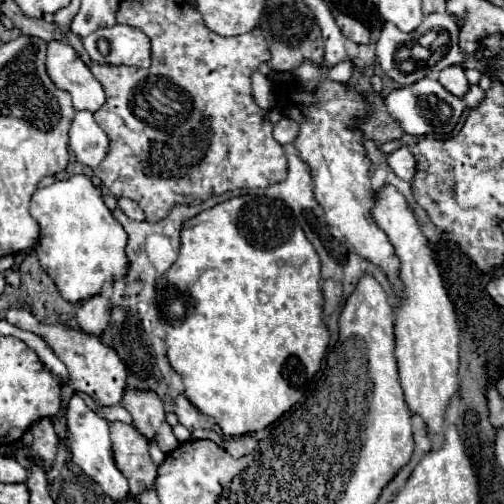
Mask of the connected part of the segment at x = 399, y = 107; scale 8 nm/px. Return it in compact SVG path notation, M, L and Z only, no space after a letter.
M425 77L417 83L411 83L407 87L399 87L393 89L385 99L383 99L387 113L401 125L401 129L409 135L447 135L453 131L453 127L457 125L457 121L461 119L463 111L465 111L465 101L451 95L437 79L433 77Z

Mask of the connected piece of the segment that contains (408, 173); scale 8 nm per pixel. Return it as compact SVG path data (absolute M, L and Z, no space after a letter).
M409 147L397 149L389 157L385 157L385 161L391 165L391 169L395 171L397 177L401 177L405 181L413 181L415 171L417 171L417 163L415 163L415 157L413 157Z

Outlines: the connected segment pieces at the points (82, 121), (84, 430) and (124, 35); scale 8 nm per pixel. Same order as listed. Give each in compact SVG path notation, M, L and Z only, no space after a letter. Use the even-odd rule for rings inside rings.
M77 111L69 129L69 149L75 153L77 161L95 169L109 147L105 131L97 125L91 111Z
M73 395L67 405L67 429L69 429L69 437L71 437L73 463L77 467L81 467L93 481L97 481L107 497L111 497L113 501L125 501L129 497L129 487L127 487L127 479L117 469L115 459L113 459L113 443L109 439L109 423L103 417L99 417L97 413L93 413L81 397Z
M131 25L101 27L81 39L89 57L97 63L109 65L151 65L151 41L147 35Z

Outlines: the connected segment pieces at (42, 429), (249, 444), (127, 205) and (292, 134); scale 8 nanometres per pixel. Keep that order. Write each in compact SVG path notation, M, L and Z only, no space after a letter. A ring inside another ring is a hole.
M43 417L43 419L37 419L31 427L29 427L29 433L33 435L33 443L31 443L31 451L37 453L37 457L43 461L43 467L45 471L49 471L53 467L53 461L55 461L55 451L57 451L57 433L53 429L53 423L51 419Z
M251 435L227 437L225 443L223 443L223 447L225 447L225 451L227 451L231 457L239 459L239 457L243 457L243 455L249 455L249 453L257 447L257 441L255 441Z
M119 197L119 199L117 199L117 205L123 209L123 213L125 213L129 219L135 219L135 221L143 221L143 219L145 219L143 211L139 209L139 205L137 205L135 201L125 199L125 197Z
M283 117L275 129L273 129L273 137L281 143L281 145L287 145L287 143L293 143L299 135L299 123L289 119L289 117Z

